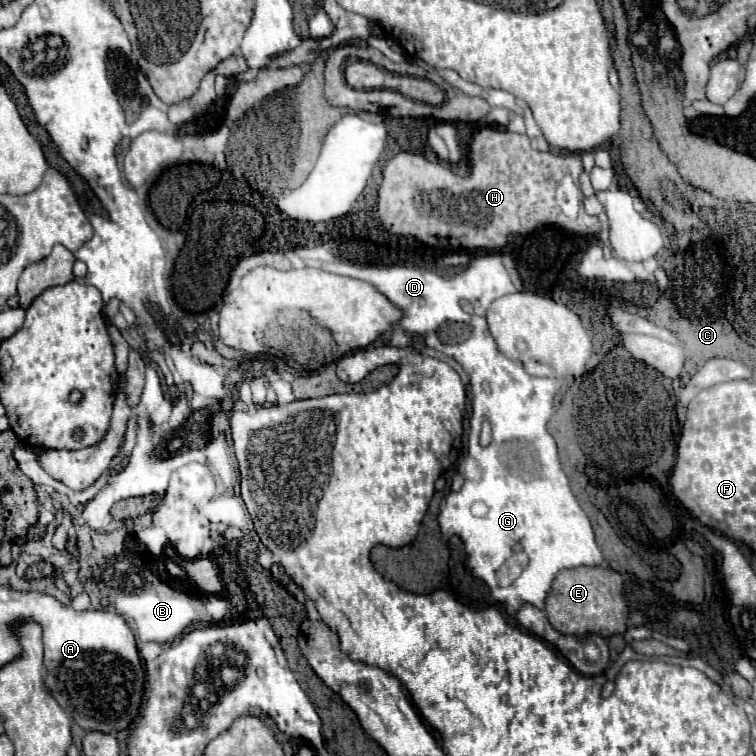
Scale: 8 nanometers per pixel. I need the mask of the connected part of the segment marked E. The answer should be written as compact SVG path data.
M583 566L573 570L563 570L557 574L551 592L547 594L547 618L557 632L567 636L587 636L597 634L611 638L615 634L625 634L629 608L623 596L623 576L611 568Z

